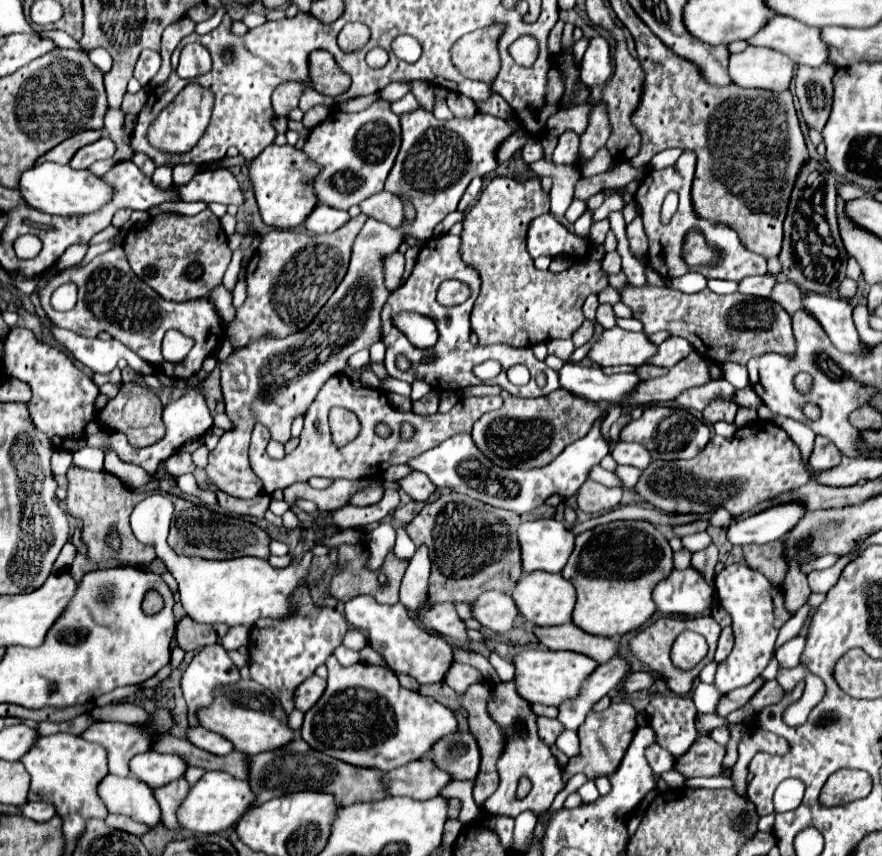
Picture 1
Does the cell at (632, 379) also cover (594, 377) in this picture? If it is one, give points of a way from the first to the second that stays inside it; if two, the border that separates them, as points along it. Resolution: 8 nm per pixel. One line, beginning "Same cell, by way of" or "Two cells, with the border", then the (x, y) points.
Same cell, by way of (613, 383)

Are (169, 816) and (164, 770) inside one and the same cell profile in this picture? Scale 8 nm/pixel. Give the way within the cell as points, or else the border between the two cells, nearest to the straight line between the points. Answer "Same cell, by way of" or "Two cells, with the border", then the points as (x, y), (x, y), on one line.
Two cells, with the border (153, 790), (157, 789), (158, 787), (167, 785), (169, 782), (176, 781), (177, 778), (184, 776)

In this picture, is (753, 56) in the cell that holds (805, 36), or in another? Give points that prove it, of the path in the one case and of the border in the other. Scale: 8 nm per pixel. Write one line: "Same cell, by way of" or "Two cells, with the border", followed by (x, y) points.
Two cells, with the border (749, 46), (765, 47), (783, 53), (785, 56), (789, 57), (789, 60), (792, 60), (795, 63), (796, 67)

